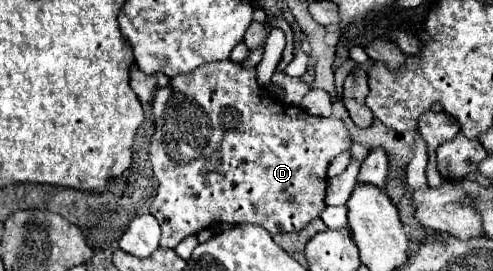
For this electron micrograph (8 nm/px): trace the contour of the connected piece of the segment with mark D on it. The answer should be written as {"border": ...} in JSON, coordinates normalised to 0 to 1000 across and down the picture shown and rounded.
{"border":[[[469,221],[428,229],[428,236],[408,244],[408,251],[396,251],[387,273],[367,273],[367,280],[347,288],[335,325],[318,332],[306,391],[310,391],[310,421],[314,421],[314,494],[306,509],[302,583],[310,598],[314,657],[323,664],[323,701],[318,701],[318,723],[306,753],[306,790],[318,804],[318,819],[327,834],[327,900],[323,900],[327,915],[355,915],[371,878],[379,878],[387,863],[400,863],[412,841],[424,841],[432,827],[452,827],[452,819],[465,819],[465,827],[521,827],[521,834],[538,841],[550,871],[558,871],[566,856],[611,849],[631,812],[639,812],[651,790],[651,775],[659,768],[659,694],[663,694],[663,613],[667,613],[667,598],[684,568],[712,546],[708,494],[704,494],[700,458],[692,443],[631,428],[615,399],[594,387],[576,391],[554,376],[546,362],[546,347],[533,325],[525,325],[525,310],[517,295],[517,251],[497,258]]]}

